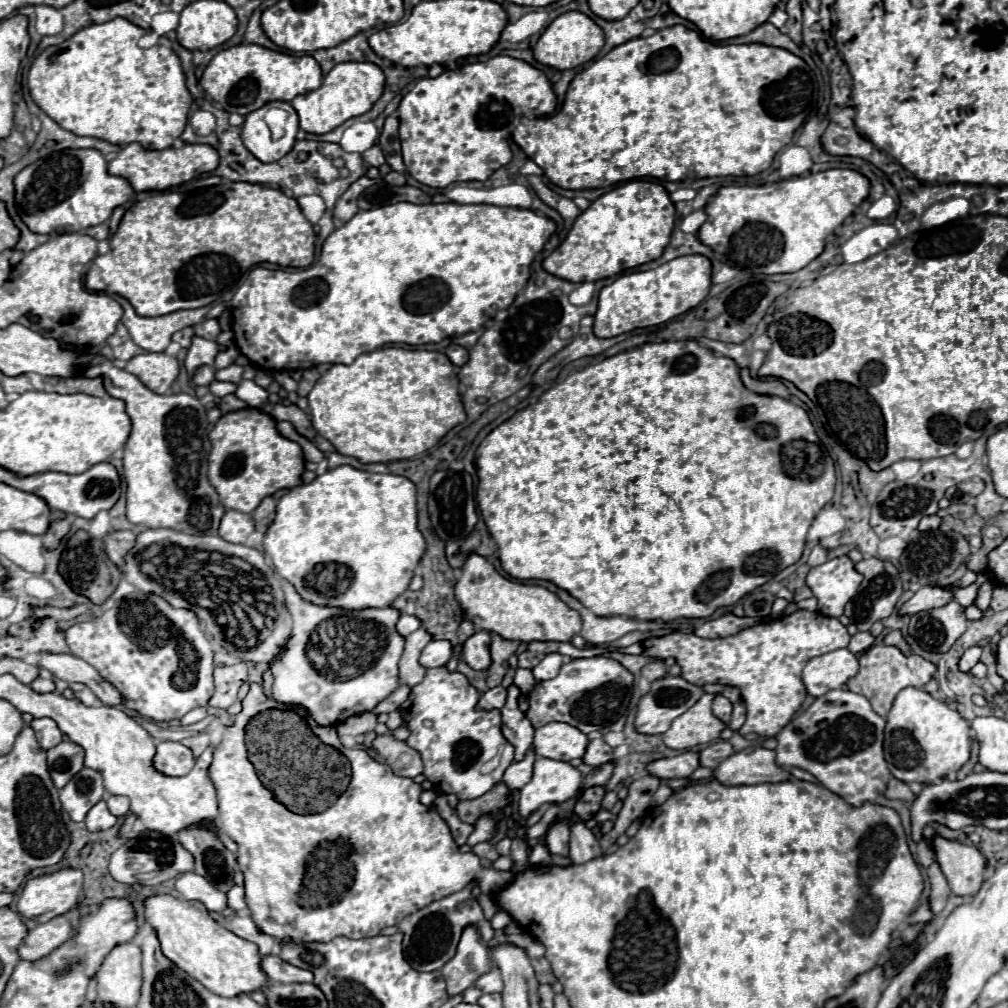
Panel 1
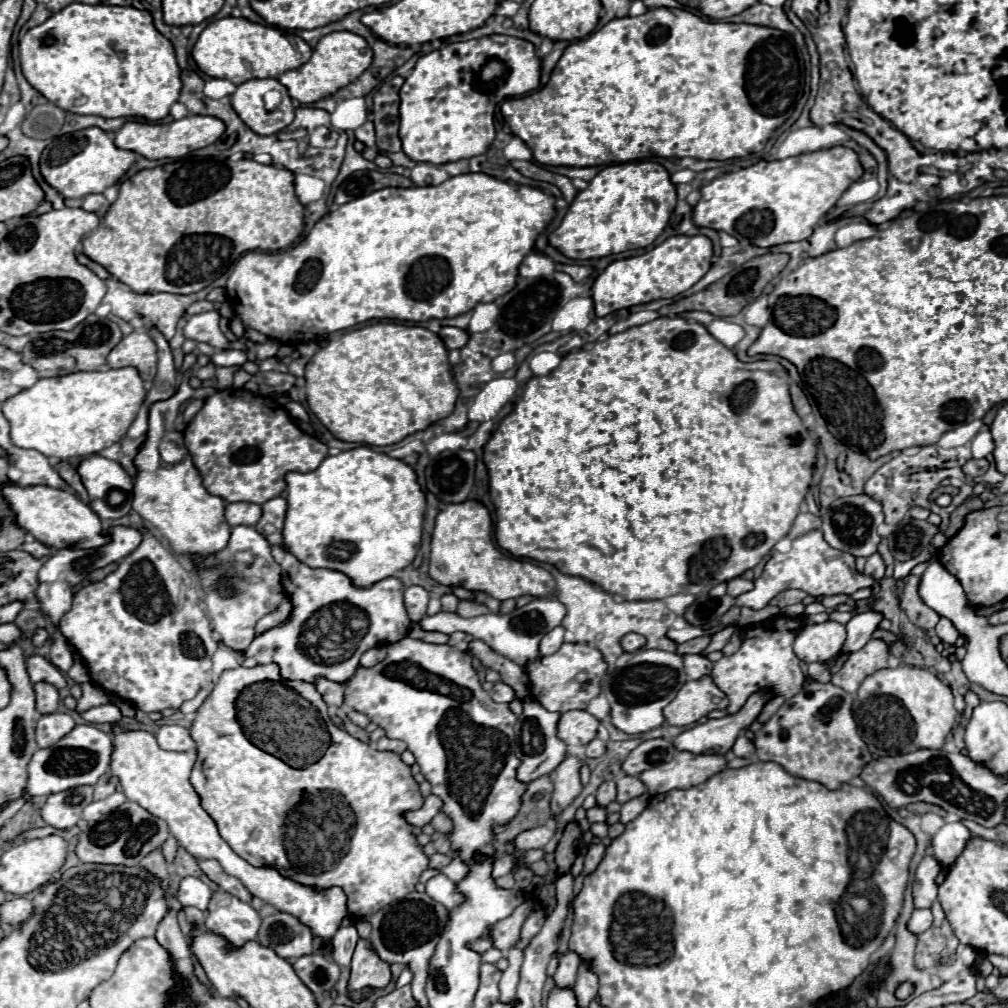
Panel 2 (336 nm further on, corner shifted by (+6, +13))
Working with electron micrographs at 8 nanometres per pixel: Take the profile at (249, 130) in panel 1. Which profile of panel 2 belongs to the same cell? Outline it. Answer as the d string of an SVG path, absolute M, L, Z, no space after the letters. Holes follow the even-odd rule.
M254 78L236 88L232 94L232 106L236 114L242 118L242 122L254 130L256 134L268 136L284 130L294 120L294 106L290 102L290 96L286 88L274 80L274 78ZM268 90L278 90L282 94L282 102L278 106L278 116L274 112L266 110L264 106L264 94Z

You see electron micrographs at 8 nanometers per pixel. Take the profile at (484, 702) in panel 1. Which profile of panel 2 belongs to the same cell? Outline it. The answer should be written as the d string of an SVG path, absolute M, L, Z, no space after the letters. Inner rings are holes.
M504 682L494 684L494 688L492 688L490 696L492 696L492 700L494 700L494 702L512 702L512 700L516 698L516 696L514 696L514 690L512 690L510 686L506 686Z

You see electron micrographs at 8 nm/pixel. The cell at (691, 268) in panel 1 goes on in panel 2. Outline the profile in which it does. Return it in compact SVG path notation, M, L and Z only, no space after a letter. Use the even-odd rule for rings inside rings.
M670 236L652 250L612 262L592 284L592 300L596 316L608 316L610 312L646 304L658 298L674 298L694 286L710 268L712 242L706 236Z

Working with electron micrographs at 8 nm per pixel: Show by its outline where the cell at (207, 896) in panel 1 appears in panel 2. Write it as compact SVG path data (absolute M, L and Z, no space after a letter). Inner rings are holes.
M194 876L182 878L180 888L178 888L178 900L184 908L186 906L196 906L198 910L206 912L206 906L210 902L210 898L212 898L212 890L200 878L194 878Z

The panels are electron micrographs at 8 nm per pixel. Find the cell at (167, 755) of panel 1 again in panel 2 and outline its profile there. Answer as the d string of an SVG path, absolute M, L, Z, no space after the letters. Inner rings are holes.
M162 726L156 734L158 744L164 750L174 750L174 752L186 752L186 750L196 750L196 742L190 736L188 728L182 726Z

